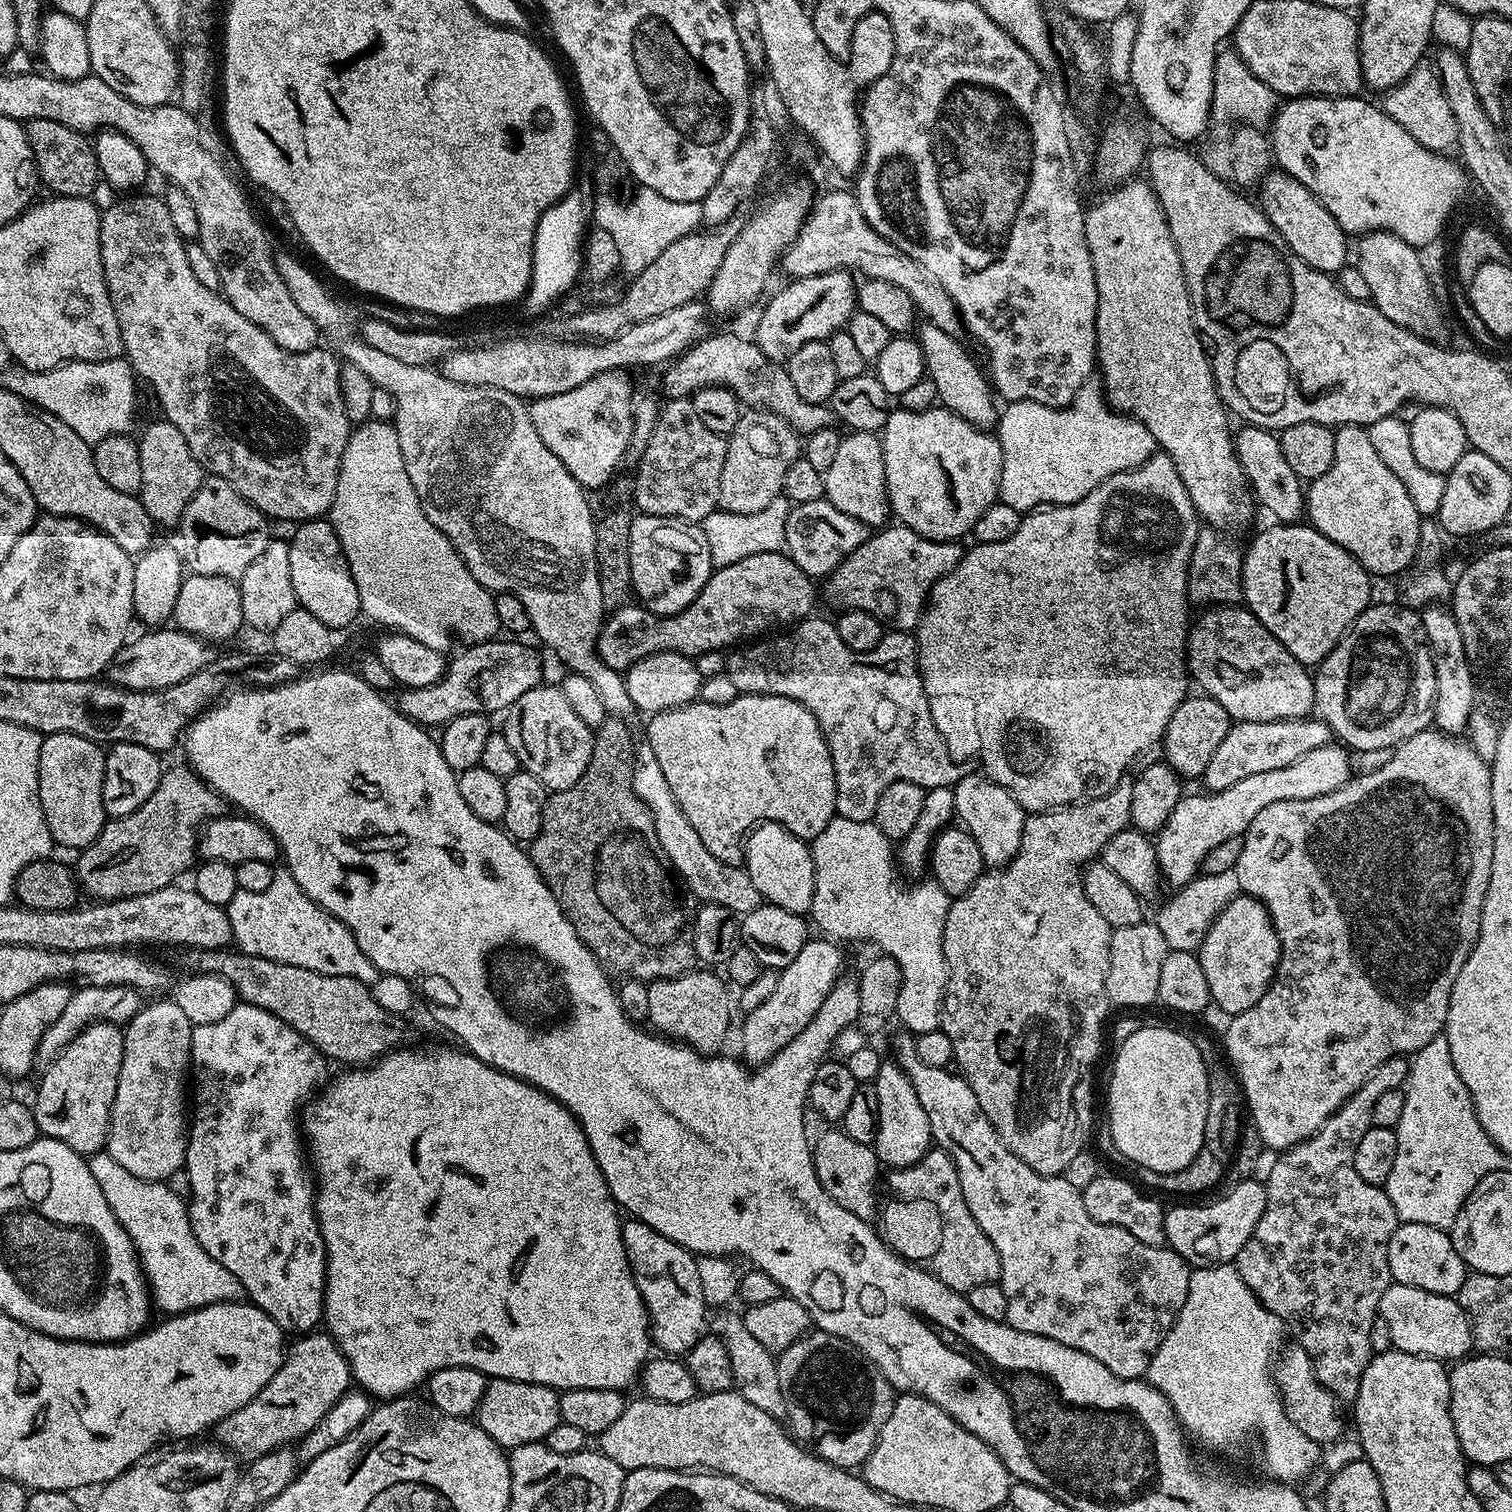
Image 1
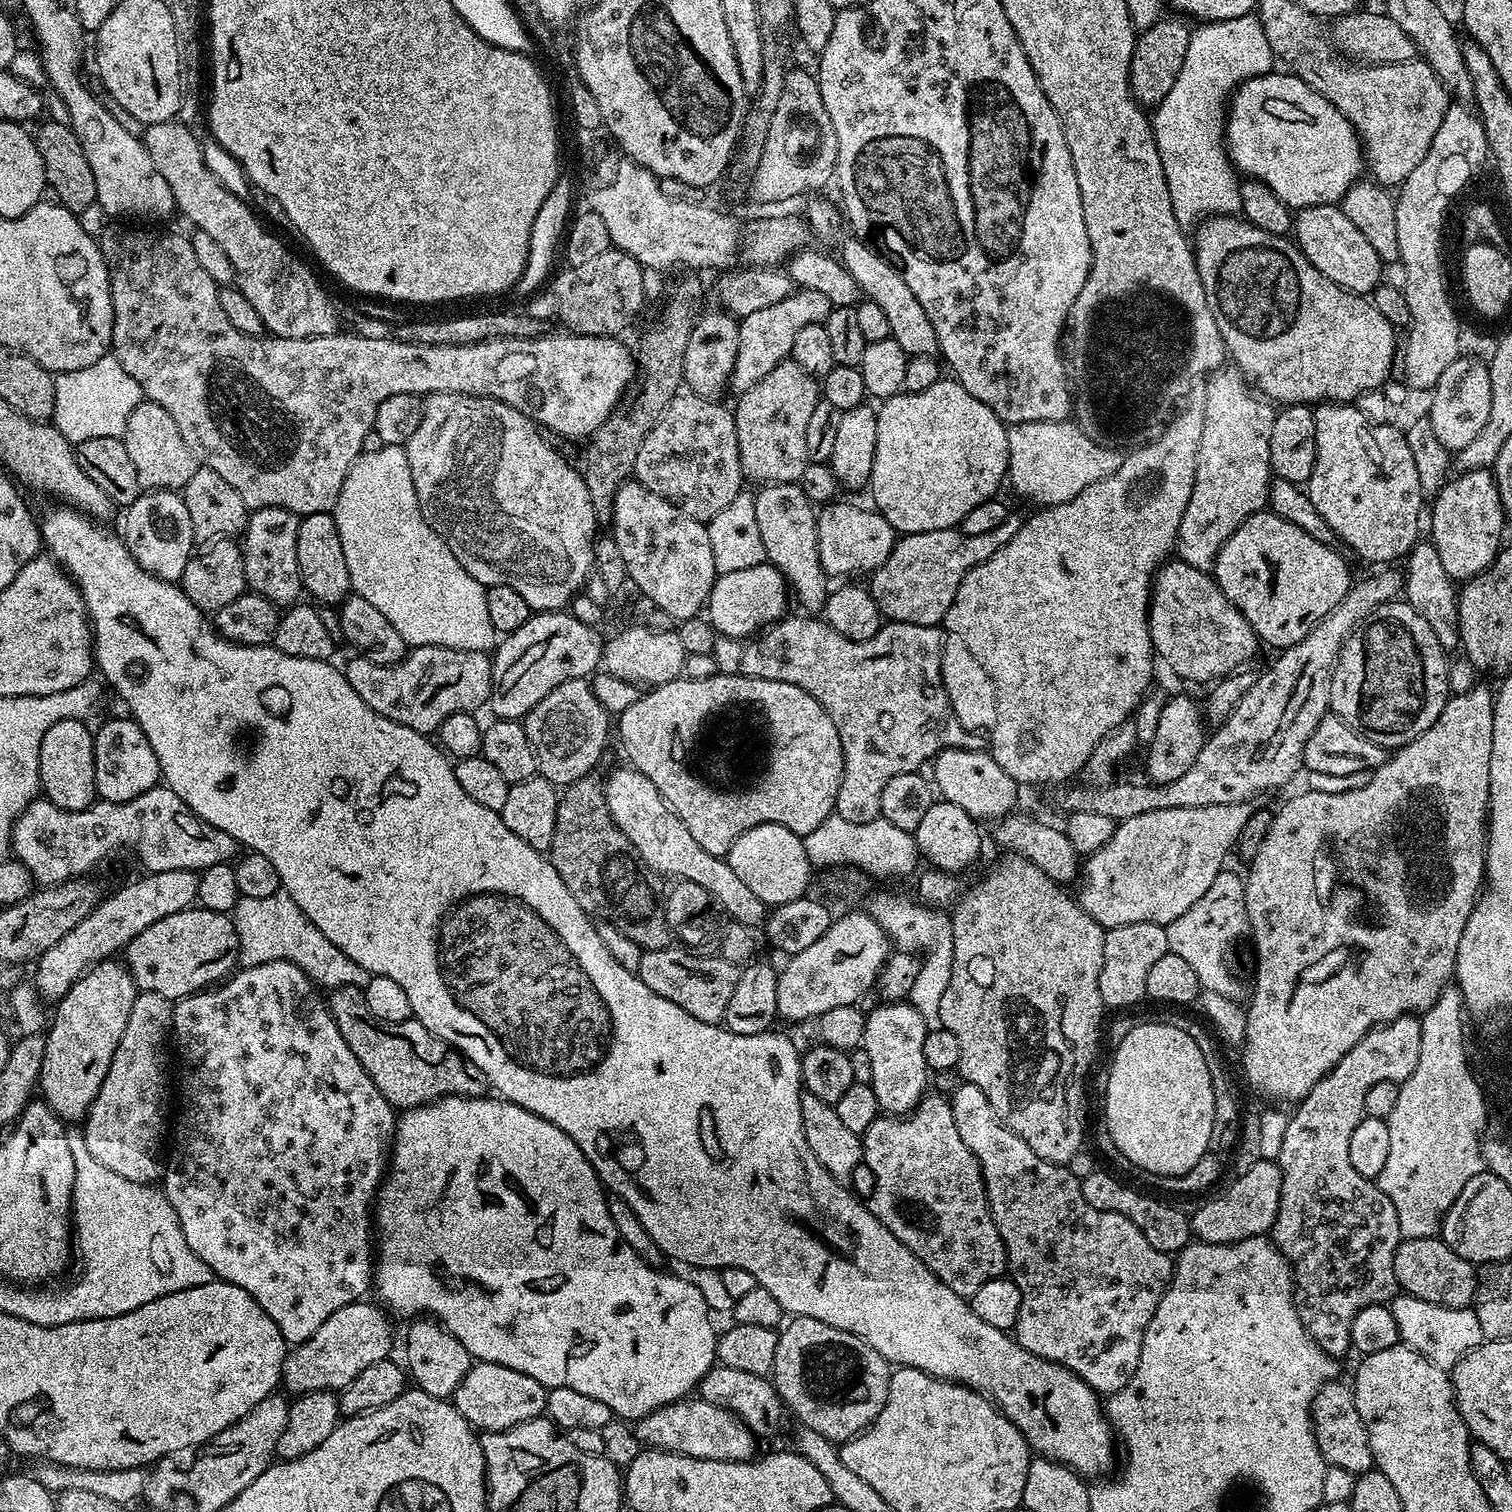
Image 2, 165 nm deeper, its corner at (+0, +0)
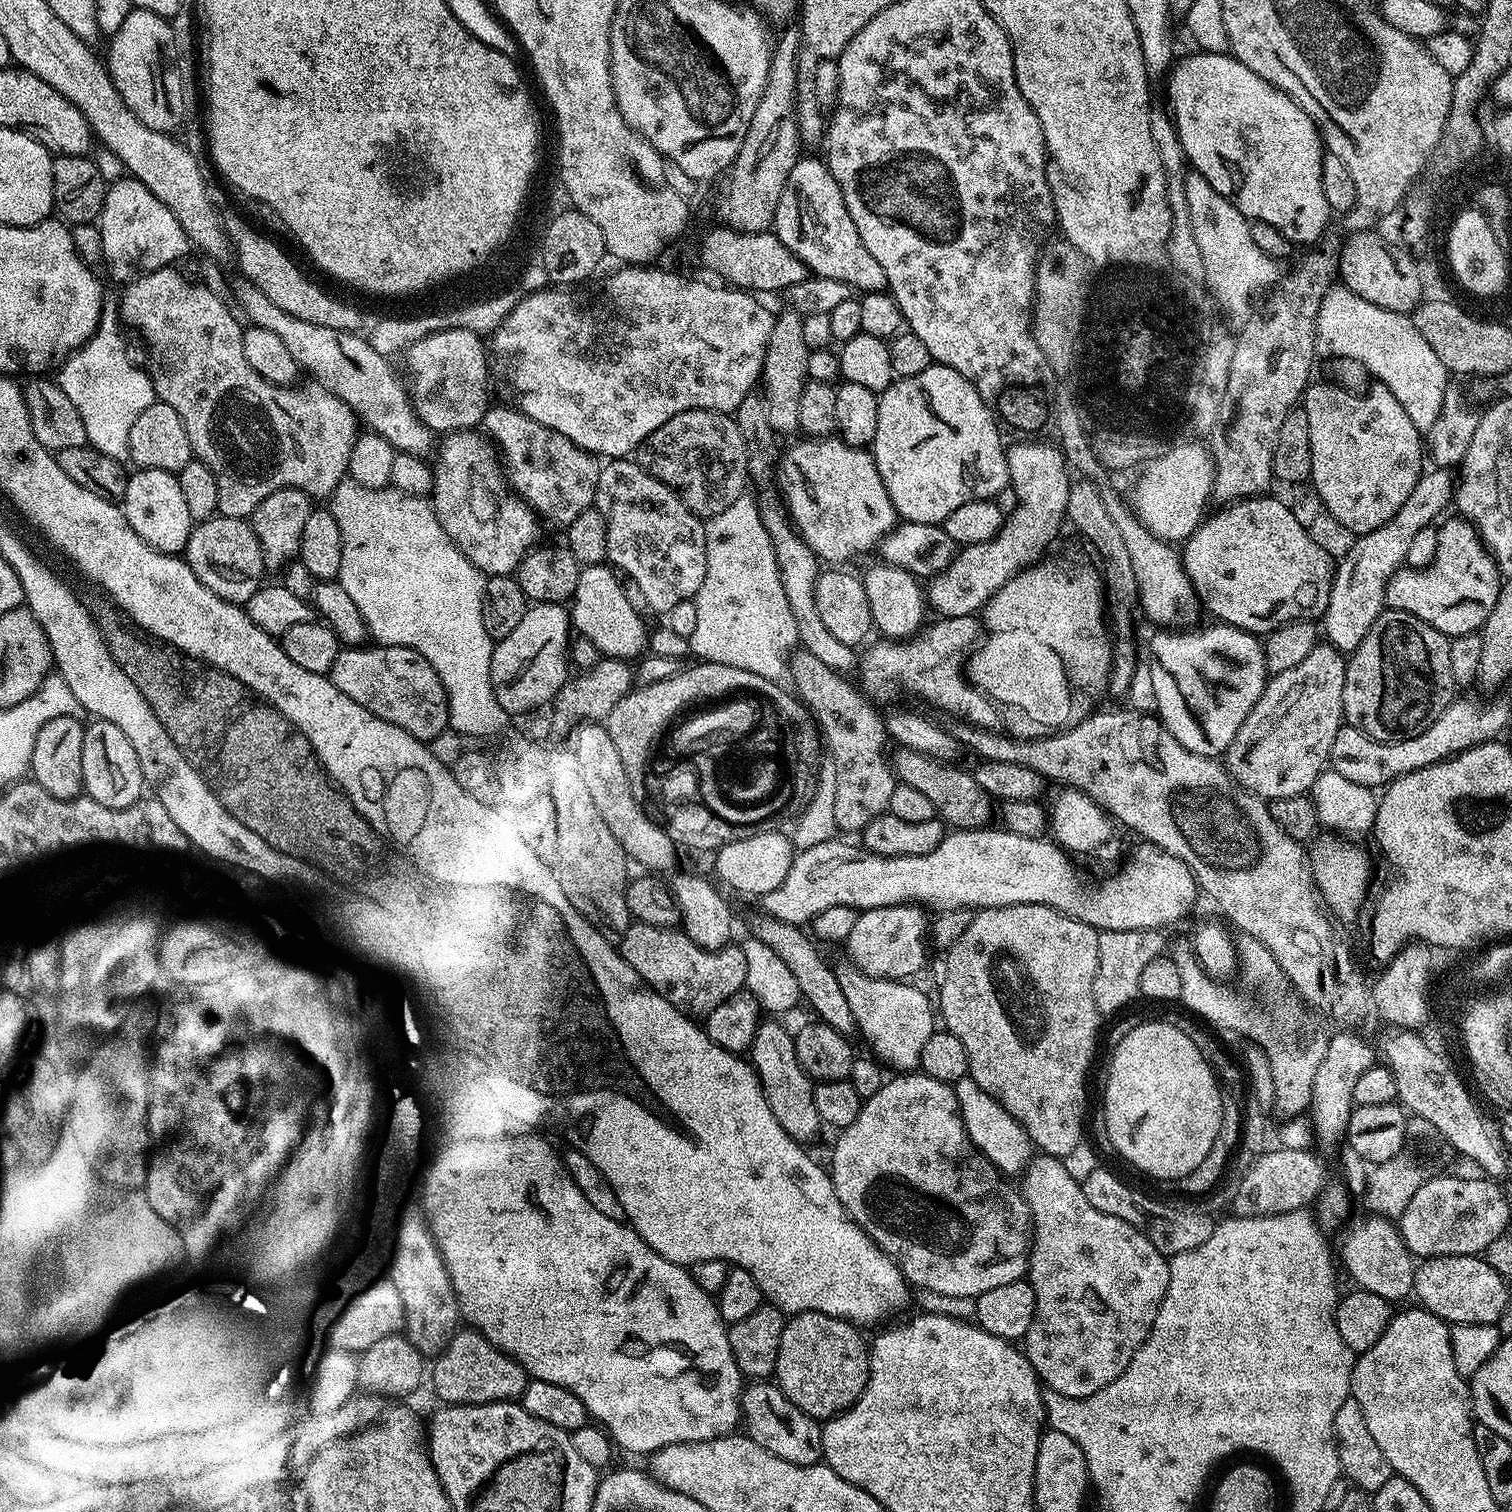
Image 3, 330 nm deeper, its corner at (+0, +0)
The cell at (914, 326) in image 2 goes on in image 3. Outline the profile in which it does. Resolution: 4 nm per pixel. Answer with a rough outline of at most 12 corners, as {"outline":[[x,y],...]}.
{"outline":[[801,158],[774,231],[811,275],[887,289],[823,159]]}

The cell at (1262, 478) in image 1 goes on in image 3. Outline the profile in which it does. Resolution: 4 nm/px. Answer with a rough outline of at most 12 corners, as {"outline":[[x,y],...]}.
{"outline":[[1475,526],[1436,528],[1438,554],[1401,566],[1388,608],[1444,636],[1479,633],[1502,573]]}

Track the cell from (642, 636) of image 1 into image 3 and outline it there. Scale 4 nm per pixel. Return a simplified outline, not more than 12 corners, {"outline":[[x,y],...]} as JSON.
{"outline":[[533,603],[495,641],[505,712],[555,701],[570,679],[572,617]]}

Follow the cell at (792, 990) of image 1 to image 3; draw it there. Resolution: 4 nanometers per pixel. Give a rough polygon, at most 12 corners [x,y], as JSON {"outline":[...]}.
{"outline":[[914,904],[863,909],[846,941],[874,978],[916,978],[930,920]]}

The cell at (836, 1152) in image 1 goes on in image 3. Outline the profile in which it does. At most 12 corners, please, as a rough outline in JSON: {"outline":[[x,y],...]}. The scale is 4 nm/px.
{"outline":[[761,1023],[750,1049],[768,1104],[790,1138],[822,1129],[814,1081],[793,1033]]}

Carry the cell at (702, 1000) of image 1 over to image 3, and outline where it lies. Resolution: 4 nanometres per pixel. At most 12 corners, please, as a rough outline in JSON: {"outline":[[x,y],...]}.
{"outline":[[633,923],[622,955],[675,1008],[707,1018],[745,987],[743,947]]}

